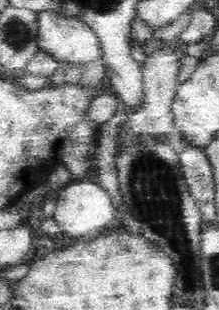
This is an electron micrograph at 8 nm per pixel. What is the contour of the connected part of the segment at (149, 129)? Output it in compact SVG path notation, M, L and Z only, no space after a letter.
M167 49L167 51L157 51L149 54L142 65L142 80L144 91L144 104L128 115L128 125L134 133L140 135L153 135L153 133L164 133L169 135L173 129L172 103L178 87L181 83L177 80L179 69L181 69L181 59L185 55Z

